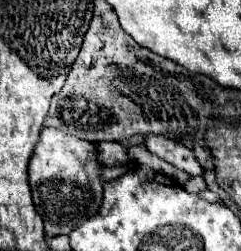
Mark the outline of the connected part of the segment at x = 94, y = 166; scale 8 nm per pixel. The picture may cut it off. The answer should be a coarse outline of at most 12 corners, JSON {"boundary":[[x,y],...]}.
{"boundary":[[42,129],[28,167],[44,231],[102,201],[94,143]]}

